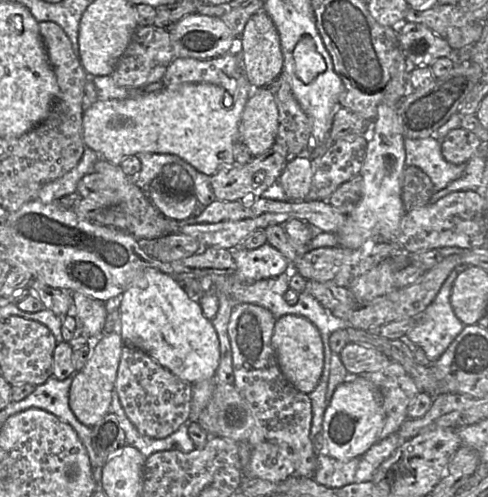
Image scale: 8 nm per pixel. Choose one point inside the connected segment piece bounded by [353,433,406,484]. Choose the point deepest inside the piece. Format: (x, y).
(381, 450)

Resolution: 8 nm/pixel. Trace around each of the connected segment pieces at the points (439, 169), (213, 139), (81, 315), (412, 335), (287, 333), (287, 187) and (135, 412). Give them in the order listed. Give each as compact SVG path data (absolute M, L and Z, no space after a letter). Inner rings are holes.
M432 137L404 139L405 165L421 169L432 181L435 192L460 178L467 163L455 165L447 162L441 152L441 141Z
M240 52L240 74L236 79L237 91L230 107L224 105L227 90L207 83L183 84L127 99L97 100L83 112L83 142L101 159L120 165L123 159L139 153L171 154L193 166L197 171L214 177L219 171L235 164L234 145L240 140L242 113L254 87L246 78Z
M77 291L72 292L72 295L73 295L73 311L68 315L75 316L78 319L79 324L84 327L84 329L91 338L100 338L100 336L103 335L103 330L107 318L105 302L95 300Z
M455 268L449 273L433 301L424 311L413 316L418 317L418 325L401 338L420 347L431 363L435 363L442 356L465 328L450 304L453 282L462 269Z
M285 315L276 321L272 346L286 380L298 391L307 395L311 393L321 378L324 366L324 347L318 329L304 317Z
M297 156L287 162L277 184L281 187L285 200L301 202L309 199L311 181L311 160Z
M131 346L123 347L115 388L126 415L143 436L162 439L188 421L192 386L162 367L142 350Z

